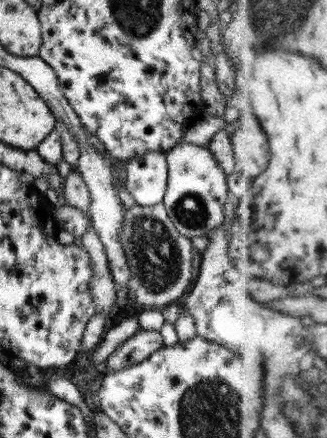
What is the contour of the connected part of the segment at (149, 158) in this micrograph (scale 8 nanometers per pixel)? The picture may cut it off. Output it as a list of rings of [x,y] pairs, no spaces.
[[[147,151],[124,162],[125,191],[142,207],[160,203],[166,191],[167,165],[163,152]]]

